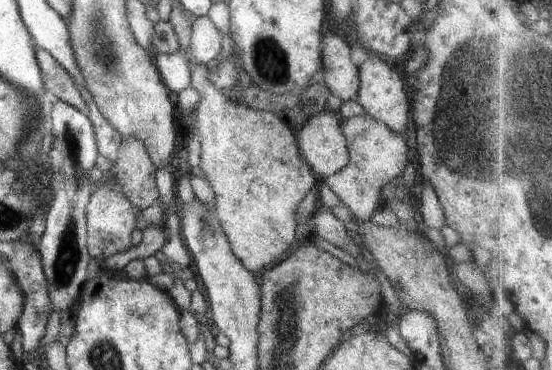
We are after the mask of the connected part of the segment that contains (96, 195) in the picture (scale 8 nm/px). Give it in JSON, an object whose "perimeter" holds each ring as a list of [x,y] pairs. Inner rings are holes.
{"perimeter":[[[113,177],[111,183],[104,183],[93,191],[86,208],[86,243],[90,256],[106,260],[118,252],[128,252],[133,246],[131,234],[137,228],[136,218],[137,208],[124,196]]]}

